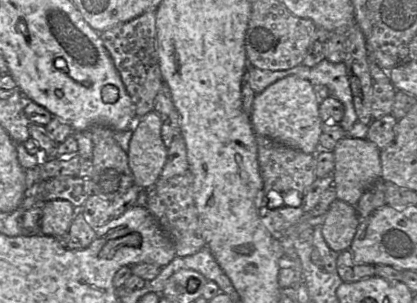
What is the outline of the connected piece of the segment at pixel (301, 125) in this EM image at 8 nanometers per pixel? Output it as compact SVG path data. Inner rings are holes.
M295 75L284 77L254 97L251 124L256 134L269 137L306 154L315 155L323 128L316 87Z

